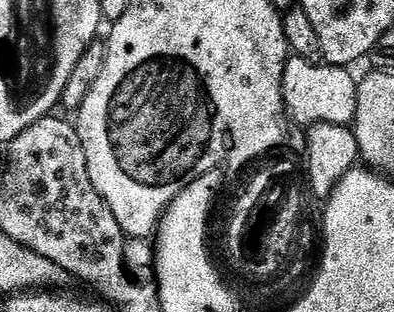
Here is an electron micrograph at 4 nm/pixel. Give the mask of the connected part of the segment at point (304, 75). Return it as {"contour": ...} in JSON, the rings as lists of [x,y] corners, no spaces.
{"contour":[[[291,56],[287,59],[287,67],[283,70],[283,104],[285,114],[302,128],[312,126],[351,126],[355,121],[356,79],[351,79],[351,70],[341,66],[318,64],[313,66],[306,62],[306,57]]]}

